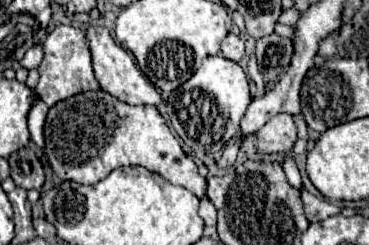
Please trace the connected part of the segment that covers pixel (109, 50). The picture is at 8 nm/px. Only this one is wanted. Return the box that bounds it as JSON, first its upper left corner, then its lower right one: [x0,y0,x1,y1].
[85,25,161,105]

